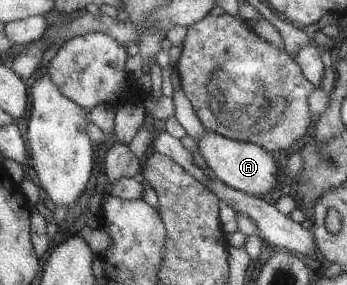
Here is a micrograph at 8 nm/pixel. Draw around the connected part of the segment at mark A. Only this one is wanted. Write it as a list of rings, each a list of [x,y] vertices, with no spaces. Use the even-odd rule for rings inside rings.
[[[207,131],[201,140],[198,141],[198,151],[205,159],[207,167],[213,170],[215,179],[225,183],[231,188],[240,190],[248,195],[263,197],[265,192],[273,190],[278,186],[277,164],[269,151],[256,144],[243,144],[241,141],[234,141]]]

